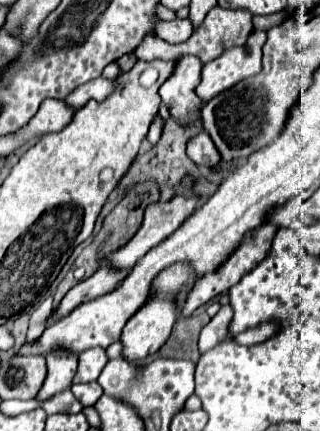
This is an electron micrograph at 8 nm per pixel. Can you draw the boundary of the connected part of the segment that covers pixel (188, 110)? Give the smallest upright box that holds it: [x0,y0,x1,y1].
[159,54,203,124]

